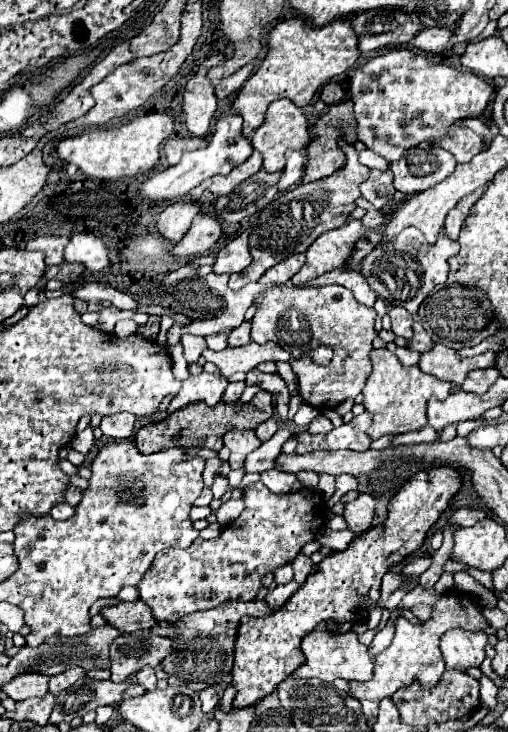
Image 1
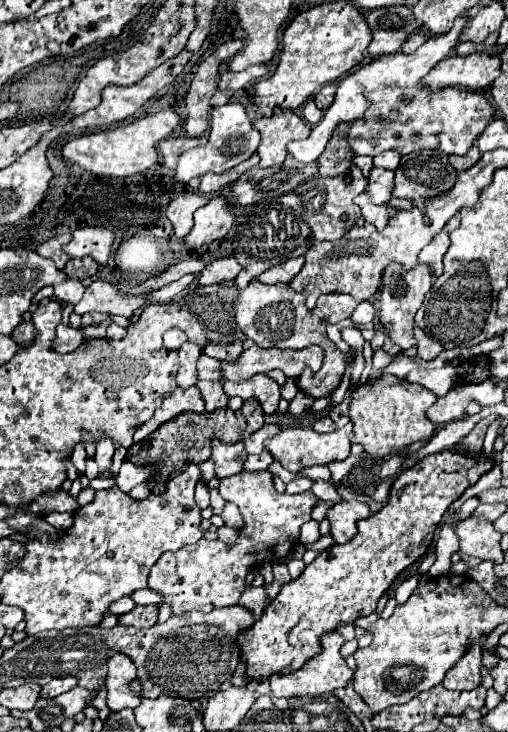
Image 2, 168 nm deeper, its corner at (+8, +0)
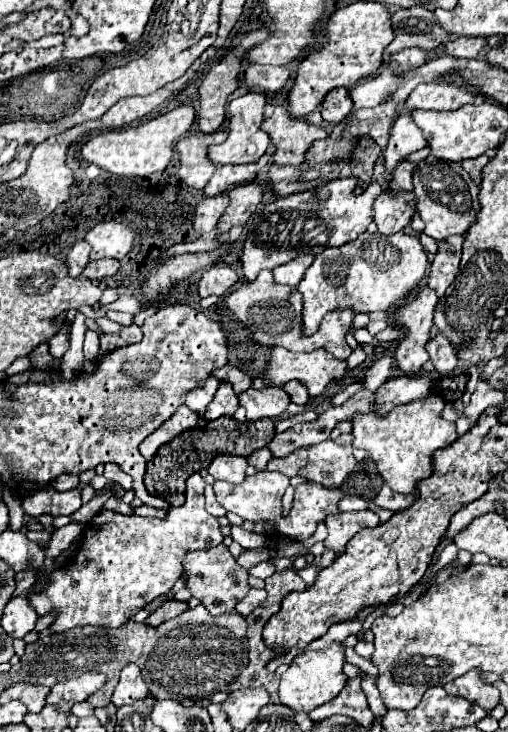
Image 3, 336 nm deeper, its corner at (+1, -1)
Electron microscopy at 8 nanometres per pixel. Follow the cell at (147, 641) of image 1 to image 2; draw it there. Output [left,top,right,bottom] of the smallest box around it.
[106,654,140,712]

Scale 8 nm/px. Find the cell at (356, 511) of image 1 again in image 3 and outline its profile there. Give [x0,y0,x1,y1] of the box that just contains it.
[325,511,379,553]

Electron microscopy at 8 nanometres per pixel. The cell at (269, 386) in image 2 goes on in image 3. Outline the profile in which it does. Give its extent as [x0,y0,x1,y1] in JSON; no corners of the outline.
[239,387,289,421]

